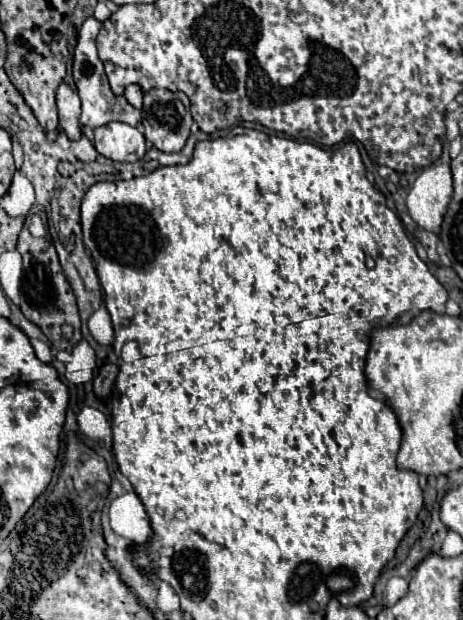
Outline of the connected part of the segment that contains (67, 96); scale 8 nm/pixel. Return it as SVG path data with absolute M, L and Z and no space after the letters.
M60 84L56 90L56 104L60 112L60 126L70 140L78 140L80 132L80 98L68 84Z

